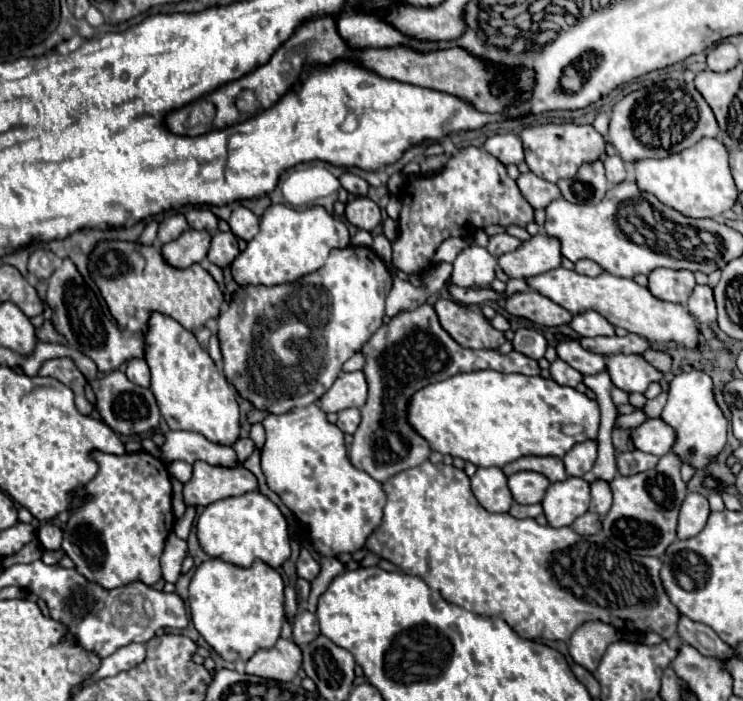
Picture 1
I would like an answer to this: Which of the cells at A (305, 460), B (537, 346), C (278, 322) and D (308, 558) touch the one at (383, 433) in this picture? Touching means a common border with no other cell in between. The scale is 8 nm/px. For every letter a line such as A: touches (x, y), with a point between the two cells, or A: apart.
A: touches (361, 469)
B: touches (525, 355)
C: touches (371, 336)
D: apart

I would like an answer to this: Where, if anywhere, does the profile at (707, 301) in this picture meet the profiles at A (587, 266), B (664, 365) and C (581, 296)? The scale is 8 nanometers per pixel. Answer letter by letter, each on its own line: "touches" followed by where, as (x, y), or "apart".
A: apart
B: apart
C: touches (692, 314)

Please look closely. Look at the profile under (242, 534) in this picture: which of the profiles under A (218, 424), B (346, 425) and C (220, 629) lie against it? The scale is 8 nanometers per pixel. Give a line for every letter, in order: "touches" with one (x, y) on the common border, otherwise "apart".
A: apart
B: apart
C: touches (247, 566)

